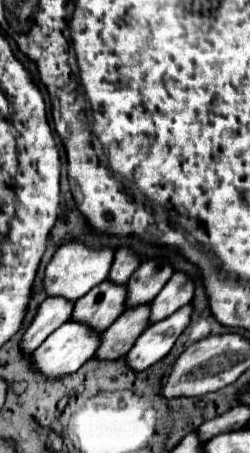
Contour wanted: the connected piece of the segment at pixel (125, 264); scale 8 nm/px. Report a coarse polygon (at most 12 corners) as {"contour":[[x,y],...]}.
{"contour":[[116,250],[108,280],[126,284],[138,268],[134,250]]}

